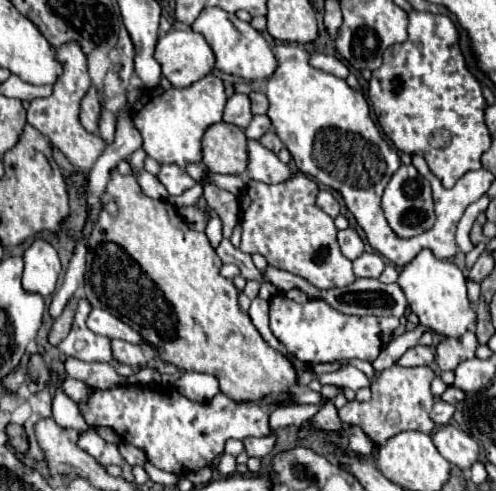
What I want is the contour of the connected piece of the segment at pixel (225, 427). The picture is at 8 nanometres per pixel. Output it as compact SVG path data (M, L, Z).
M119 385L115 389L91 389L85 401L77 403L89 427L111 427L121 441L143 449L149 463L163 471L195 471L213 465L213 459L223 453L227 439L267 437L269 413L247 401L239 403L219 393L213 403L193 403L189 399L171 401L169 391L137 385Z

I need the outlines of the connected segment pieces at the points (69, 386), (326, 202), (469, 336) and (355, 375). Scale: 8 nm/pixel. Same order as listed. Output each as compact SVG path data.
M67 377L67 379L63 381L61 389L63 389L65 395L67 395L69 399L73 399L73 401L83 399L83 395L87 395L87 391L89 391L85 383L81 383L81 381L77 381L77 379L71 379L71 377Z
M327 189L319 191L319 195L317 195L317 207L321 211L325 211L329 217L337 217L339 215L339 203L337 203L337 199Z
M465 331L463 339L449 339L447 337L447 345L443 339L441 345L437 345L437 349L435 349L437 359L443 359L447 355L447 361L437 361L437 365L441 371L453 371L461 361L473 359L475 349L477 349L477 337L471 331Z
M347 365L335 373L323 373L319 375L319 383L321 385L339 385L339 387L349 387L353 391L361 389L361 387L369 387L371 385L371 379L361 373L357 367L353 365Z

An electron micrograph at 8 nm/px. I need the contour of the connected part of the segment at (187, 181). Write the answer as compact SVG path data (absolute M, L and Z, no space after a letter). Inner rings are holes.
M161 165L157 179L165 185L169 195L181 195L185 189L191 189L195 181L185 173L185 169L177 165Z

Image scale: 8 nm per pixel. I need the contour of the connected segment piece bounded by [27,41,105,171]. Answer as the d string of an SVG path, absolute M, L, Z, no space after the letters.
M69 41L55 49L55 59L63 65L63 73L57 77L49 97L31 101L27 109L27 123L41 131L55 147L59 147L77 169L89 171L97 157L103 153L105 141L95 133L87 133L79 123L79 103L91 87L91 79L87 75L87 57L77 41Z

